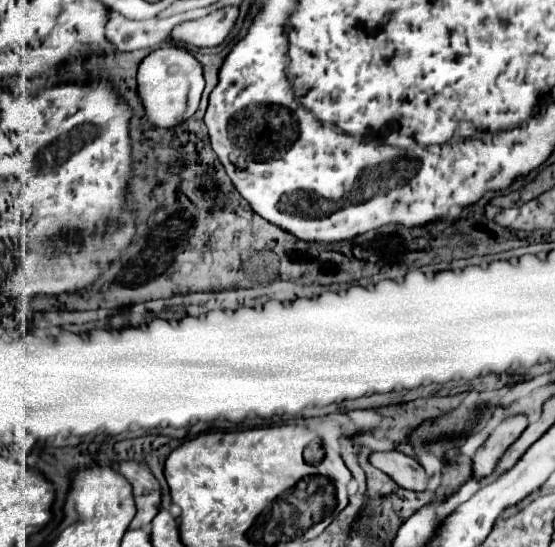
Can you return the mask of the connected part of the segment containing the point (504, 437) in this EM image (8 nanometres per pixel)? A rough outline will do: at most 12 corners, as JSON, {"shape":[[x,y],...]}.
{"shape":[[527,416],[501,422],[473,458],[473,480],[493,476],[499,458],[523,434]]}

